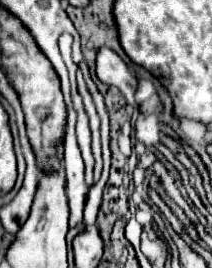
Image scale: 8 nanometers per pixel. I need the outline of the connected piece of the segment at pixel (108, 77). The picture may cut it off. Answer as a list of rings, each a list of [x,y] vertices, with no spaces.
[[[101,48],[97,52],[97,60],[95,60],[95,74],[97,78],[107,84],[107,86],[115,86],[121,90],[121,94],[125,96],[129,106],[135,106],[135,88],[137,88],[137,80],[135,76],[129,74],[127,64],[109,48]]]

